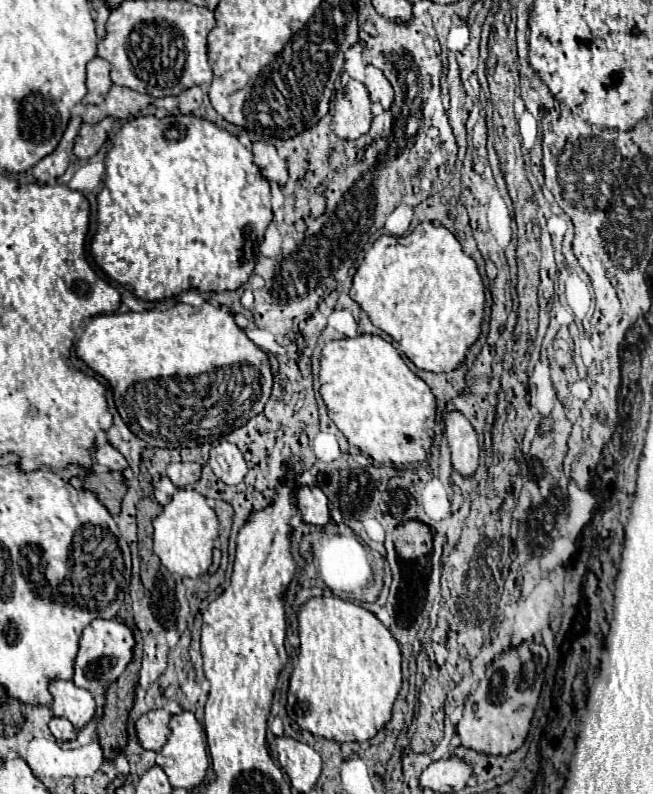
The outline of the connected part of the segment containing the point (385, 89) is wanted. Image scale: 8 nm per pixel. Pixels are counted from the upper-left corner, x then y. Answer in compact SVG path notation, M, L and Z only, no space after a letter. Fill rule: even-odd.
M367 66L365 74L367 74L365 86L371 94L371 102L379 102L387 110L393 102L393 88L391 88L389 80L383 76L383 72L379 68L373 68L373 66Z

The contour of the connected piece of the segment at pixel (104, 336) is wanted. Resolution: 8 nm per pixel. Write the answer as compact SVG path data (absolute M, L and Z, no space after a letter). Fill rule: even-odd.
M209 302L201 304L199 308L187 306L187 304L175 304L175 306L166 310L145 310L143 312L123 312L123 314L93 316L85 324L83 338L79 338L77 344L75 344L75 354L91 370L101 374L109 382L109 386L113 390L113 396L115 396L117 412L121 414L123 422L129 426L129 430L135 436L139 436L141 440L145 440L149 446L155 446L155 448L195 448L197 444L211 444L213 440L219 440L219 438L227 436L227 430L237 430L247 420L251 420L253 416L263 412L263 406L265 406L265 402L267 402L267 398L271 394L271 384L273 384L273 376L271 376L271 370L269 370L267 354L261 348L257 348L245 336L245 332L233 322L233 316L229 312L223 312L219 306L213 306Z

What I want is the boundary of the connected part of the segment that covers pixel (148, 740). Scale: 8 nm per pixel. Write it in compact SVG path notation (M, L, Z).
M151 710L135 722L137 742L145 750L159 752L169 736L169 714L165 710Z

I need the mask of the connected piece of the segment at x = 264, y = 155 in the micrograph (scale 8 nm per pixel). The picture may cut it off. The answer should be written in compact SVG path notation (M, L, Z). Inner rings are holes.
M253 144L253 158L267 180L273 180L277 184L287 182L287 164L285 160L281 160L275 146Z

